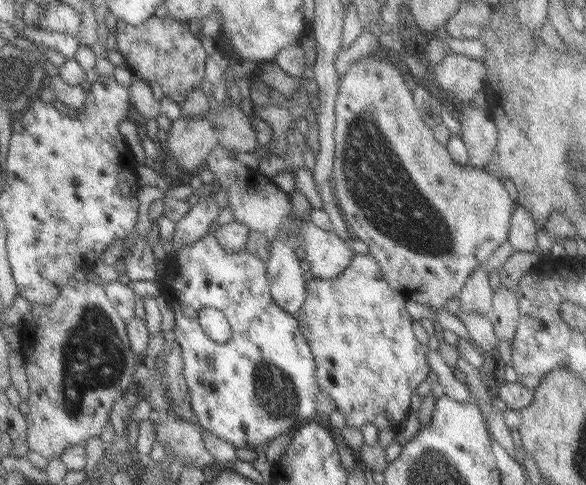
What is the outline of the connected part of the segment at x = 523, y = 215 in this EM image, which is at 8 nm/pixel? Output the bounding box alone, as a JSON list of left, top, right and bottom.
[507,206,537,252]

